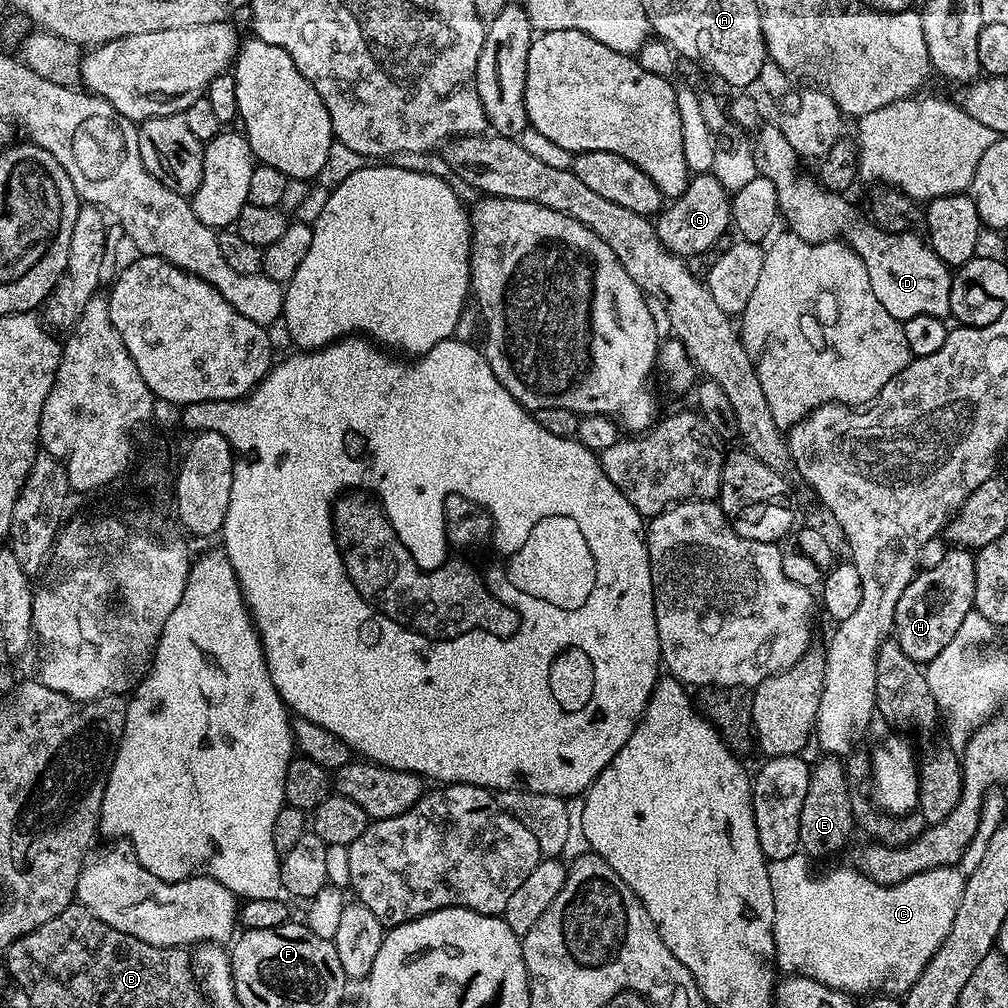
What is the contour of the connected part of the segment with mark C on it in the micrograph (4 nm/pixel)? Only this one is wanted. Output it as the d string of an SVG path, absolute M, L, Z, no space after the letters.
M797 850L790 858L771 861L768 866L770 890L774 894L775 967L784 974L811 976L849 994L876 994L881 990L888 994L909 992L918 982L926 962L930 962L946 934L950 934L954 914L962 902L964 873L956 866L931 868L897 884L879 884L855 867L836 868L825 876L812 876L808 863L809 857Z

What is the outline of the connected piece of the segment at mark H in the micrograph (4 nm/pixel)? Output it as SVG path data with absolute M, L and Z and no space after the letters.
M949 547L938 566L924 571L917 571L912 577L910 586L902 590L902 598L898 598L898 610L894 610L894 638L902 653L919 666L928 665L932 658L937 657L946 644L958 631L966 614L970 614L976 602L976 557L967 548Z

